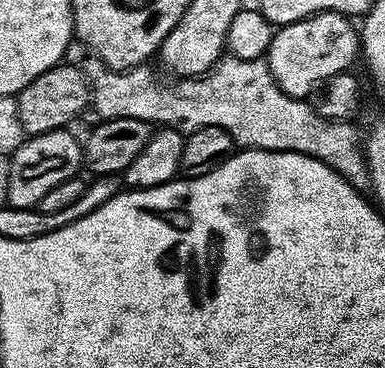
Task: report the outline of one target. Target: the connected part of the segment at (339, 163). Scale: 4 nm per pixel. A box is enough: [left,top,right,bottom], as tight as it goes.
[64,39,369,189]

